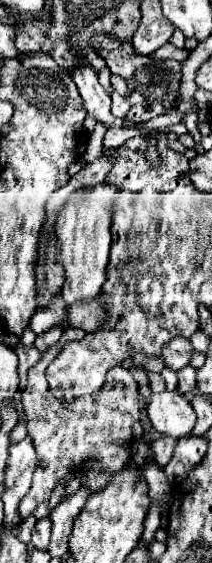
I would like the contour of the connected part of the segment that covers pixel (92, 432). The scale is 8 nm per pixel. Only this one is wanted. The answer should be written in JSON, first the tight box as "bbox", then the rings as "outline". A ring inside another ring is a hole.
{"bbox":[19,327,139,519],"outline":[[[67,327],[61,339],[55,345],[51,345],[41,355],[41,359],[29,369],[27,387],[21,391],[23,411],[27,415],[27,429],[29,429],[29,435],[33,437],[37,461],[39,461],[33,475],[33,485],[19,503],[19,515],[23,519],[29,517],[39,503],[47,503],[51,489],[57,485],[57,479],[61,479],[69,471],[105,469],[105,471],[115,473],[115,471],[121,471],[131,459],[129,443],[131,443],[131,427],[139,419],[139,401],[137,401],[139,385],[133,379],[129,369],[121,367],[121,363],[111,367],[105,377],[103,387],[97,393],[85,395],[83,399],[75,399],[73,403],[61,403],[49,391],[47,377],[45,377],[47,365],[57,357],[57,353],[67,341],[81,339],[83,335],[85,335],[83,329]],[[43,399],[49,399],[45,407],[43,407]],[[105,399],[109,399],[109,403]]]}

